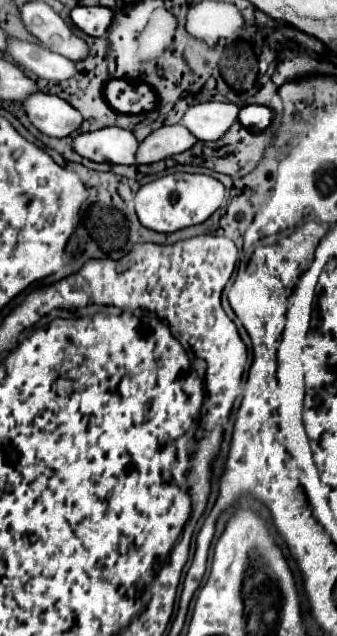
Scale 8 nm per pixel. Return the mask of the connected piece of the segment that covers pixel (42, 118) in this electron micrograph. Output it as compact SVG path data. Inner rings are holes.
M40 90L26 96L22 108L26 110L28 120L46 136L54 136L54 138L72 136L82 124L82 116L76 108L72 108L62 98L44 94Z

